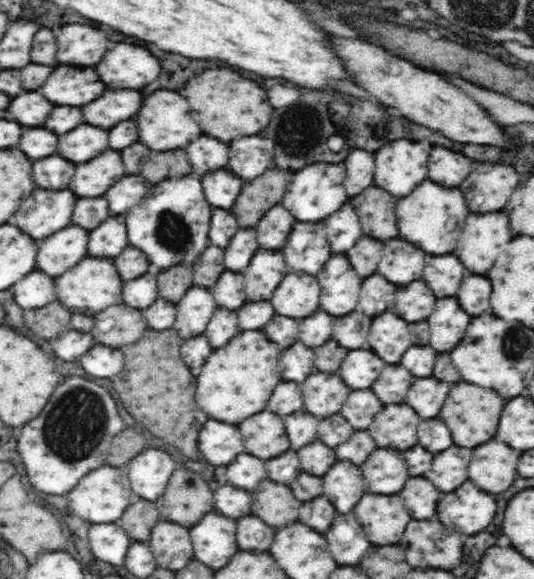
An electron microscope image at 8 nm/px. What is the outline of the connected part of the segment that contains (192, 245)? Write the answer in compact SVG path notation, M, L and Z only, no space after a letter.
M192 175L180 179L165 179L146 191L146 197L126 213L128 243L148 255L150 265L168 269L174 265L190 265L210 245L208 227L212 207L202 191L200 179Z

